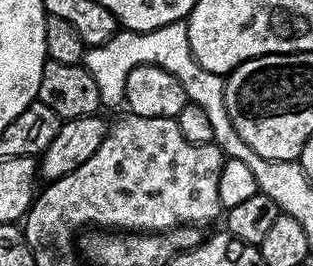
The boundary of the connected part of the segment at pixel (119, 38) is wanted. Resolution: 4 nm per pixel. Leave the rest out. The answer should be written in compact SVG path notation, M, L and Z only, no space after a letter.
M186 22L170 23L152 31L116 30L115 36L109 41L105 41L105 45L86 48L81 64L89 73L89 77L93 77L93 81L97 84L99 102L104 108L115 107L118 103L120 106L124 102L125 77L129 77L129 73L133 69L137 69L137 65L157 65L161 69L173 73L173 77L177 77L177 81L181 81L188 100L201 105L201 109L205 109L213 128L215 146L222 149L227 159L245 161L245 165L249 165L250 171L253 172L253 177L257 177L259 190L265 192L269 197L273 197L273 201L280 204L284 202L283 171L288 170L289 164L285 161L261 157L257 153L253 153L253 149L249 149L249 145L245 145L245 141L241 141L241 137L237 133L237 129L233 129L233 121L229 121L229 113L225 109L224 76L209 73L209 69L205 69L195 60L189 45Z

